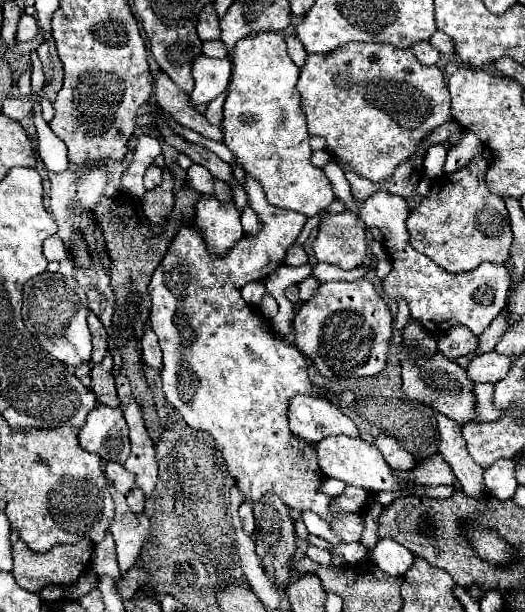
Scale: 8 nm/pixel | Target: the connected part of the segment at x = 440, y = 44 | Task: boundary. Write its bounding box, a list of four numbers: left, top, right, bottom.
[429,31,453,53]

